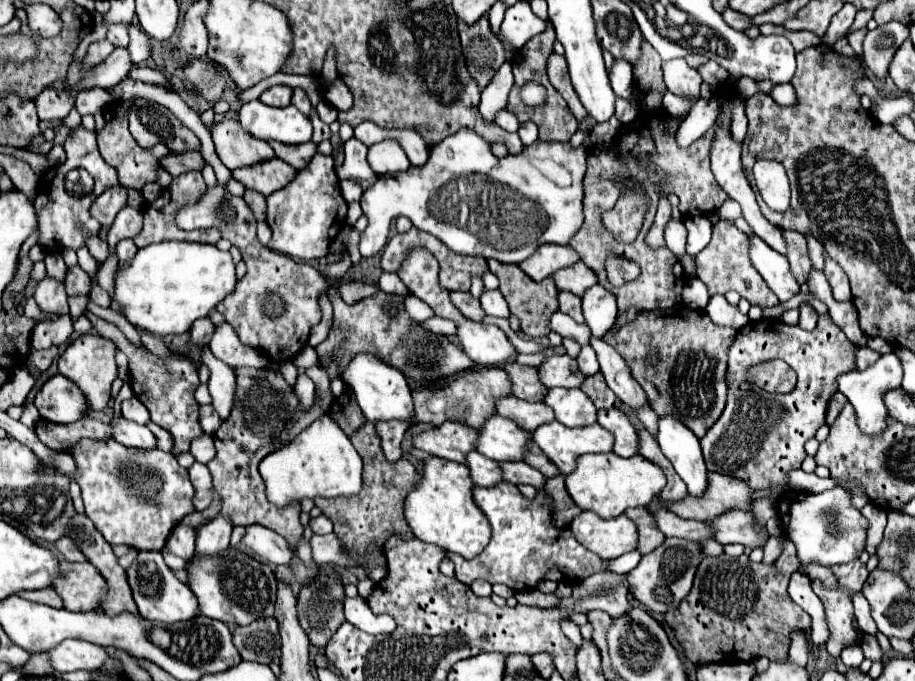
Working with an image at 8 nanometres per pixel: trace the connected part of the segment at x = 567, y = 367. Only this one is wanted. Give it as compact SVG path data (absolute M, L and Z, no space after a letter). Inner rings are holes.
M555 355L547 359L539 367L539 377L543 383L553 389L553 387L581 387L585 381L585 375L579 371L577 361L569 355Z

